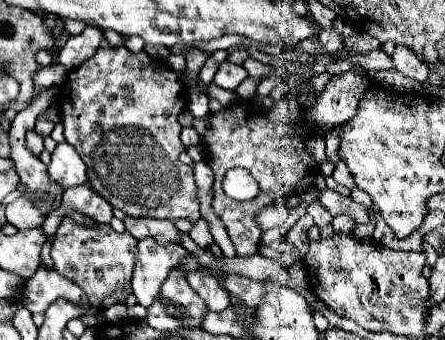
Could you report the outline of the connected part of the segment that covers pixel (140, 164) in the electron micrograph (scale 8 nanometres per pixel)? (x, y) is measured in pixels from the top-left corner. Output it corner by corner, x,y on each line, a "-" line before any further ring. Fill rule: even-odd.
103,41
101,47
97,49
97,53
91,59
87,59
81,67
69,71
67,81
57,91
57,105
61,109
61,121
65,125
65,141
69,145
73,145
75,151
85,161
85,165
87,165
87,185
95,193
99,193
113,207
125,211
129,217
151,217
151,219
169,219
169,221
187,217
187,219
191,219
195,223
199,219
199,197
197,197
199,189
197,189
197,183
195,183
195,177
193,177
193,167
189,167
189,165
185,165
185,163
179,161
179,155
185,151
185,145
179,139
181,125
177,123
177,115
187,105
187,93
185,93
185,89
181,85
179,75
175,71
171,71
171,69
161,69
161,67
167,67
167,65
163,61
157,61
157,59
149,57
145,51
143,53
131,53
123,45
121,47
111,47
107,41

